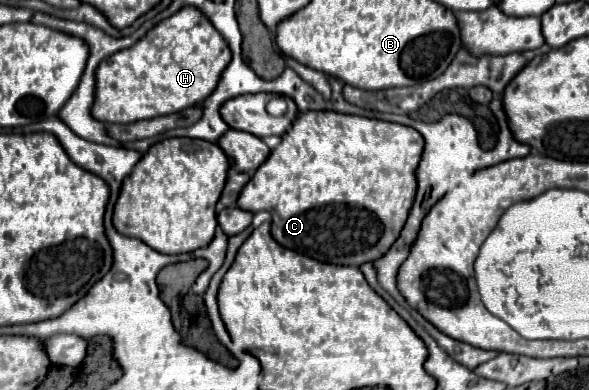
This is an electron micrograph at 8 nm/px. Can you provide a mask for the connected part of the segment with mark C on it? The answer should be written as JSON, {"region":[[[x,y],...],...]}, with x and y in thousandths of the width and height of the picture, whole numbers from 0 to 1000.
{"region":[[[526,282],[526,287],[506,292],[506,303],[489,328],[489,338],[479,349],[479,364],[462,385],[462,395],[448,410],[448,421],[438,426],[438,436],[428,446],[421,472],[411,482],[401,523],[404,523],[404,533],[428,544],[428,549],[445,544],[445,538],[458,544],[458,554],[462,554],[462,610],[475,631],[499,641],[506,651],[516,651],[516,656],[523,651],[526,662],[543,667],[543,672],[577,677],[577,682],[611,682],[618,672],[632,672],[632,667],[642,667],[645,656],[652,656],[652,646],[672,621],[672,605],[679,605],[679,590],[693,559],[693,533],[699,528],[699,503],[706,497],[706,426],[713,415],[716,385],[720,385],[720,359],[703,328],[666,318],[666,313],[649,313],[649,308],[635,308],[635,303],[618,303],[618,297]]]}

